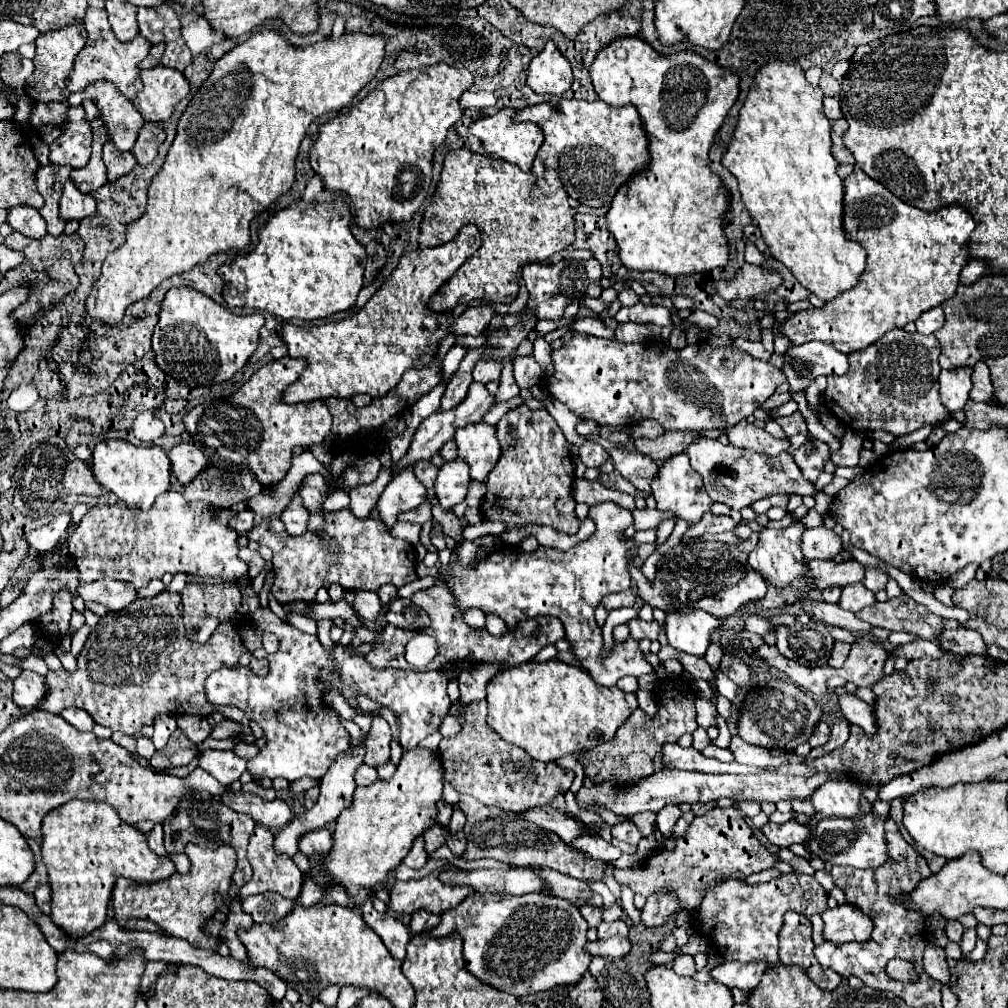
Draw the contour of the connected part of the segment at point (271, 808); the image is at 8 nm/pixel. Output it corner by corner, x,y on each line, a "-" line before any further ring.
225,793
221,795
221,801
235,809
237,813
247,813
253,817
255,823
263,825
265,829
281,829
291,821
291,809
285,801
281,799
273,799
273,801
265,801
259,795
253,793

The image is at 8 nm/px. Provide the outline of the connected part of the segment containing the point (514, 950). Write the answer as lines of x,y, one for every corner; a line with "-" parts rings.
473,893
461,907
453,911
445,911
441,915
441,923
431,929
429,933
433,937
449,935
451,931
459,931
463,937
463,959
467,963
469,973
477,975
477,979
489,983
491,987
497,987
499,991
513,993
517,997
547,991
557,985
573,985
579,983
583,973
589,969
591,955
585,951
587,943
587,921
579,913
579,909
553,895
541,895
541,893
527,893
527,895
493,895
493,893

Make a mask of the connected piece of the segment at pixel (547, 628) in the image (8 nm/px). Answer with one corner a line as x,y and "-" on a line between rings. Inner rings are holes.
437,579
437,583
431,589
417,591
411,597
411,601
429,613
431,627
427,629
427,633
437,639
439,655
449,665
457,661
479,661
479,663
489,661
489,663
503,663
505,667
513,667
527,663
543,647
565,637
561,621
551,615
539,615
537,619
527,619
525,623
521,623
521,627
517,627
517,631
507,631
503,637
493,637
489,635
487,629
475,631
469,625
465,625
463,613
457,611
457,607
453,607
453,599
449,599
449,591
445,591
445,583
441,583
441,579

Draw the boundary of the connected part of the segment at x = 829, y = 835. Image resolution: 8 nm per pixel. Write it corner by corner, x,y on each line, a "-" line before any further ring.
861,813
853,819
845,817
827,817
819,819
813,837
809,841
809,851
813,855
823,855
825,861
833,865
851,865
859,869
871,869
871,867
881,867
887,859
887,841
885,841
885,823
889,817
879,817
877,813

